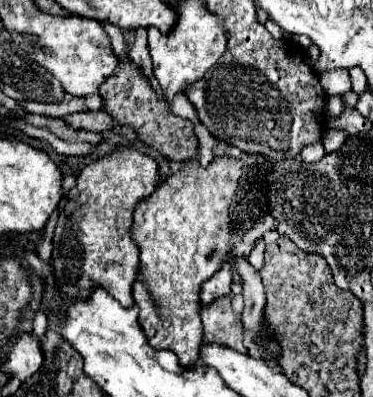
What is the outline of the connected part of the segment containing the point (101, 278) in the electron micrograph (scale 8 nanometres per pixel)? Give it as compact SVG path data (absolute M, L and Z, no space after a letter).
M116 146L110 154L92 160L78 174L76 186L68 192L68 202L64 206L64 216L68 224L58 224L54 230L54 268L58 286L68 296L86 298L94 288L102 286L112 298L116 298L122 306L134 304L132 284L138 278L138 246L132 240L132 212L140 198L146 198L154 192L158 184L158 164L148 154L142 154L134 146Z

